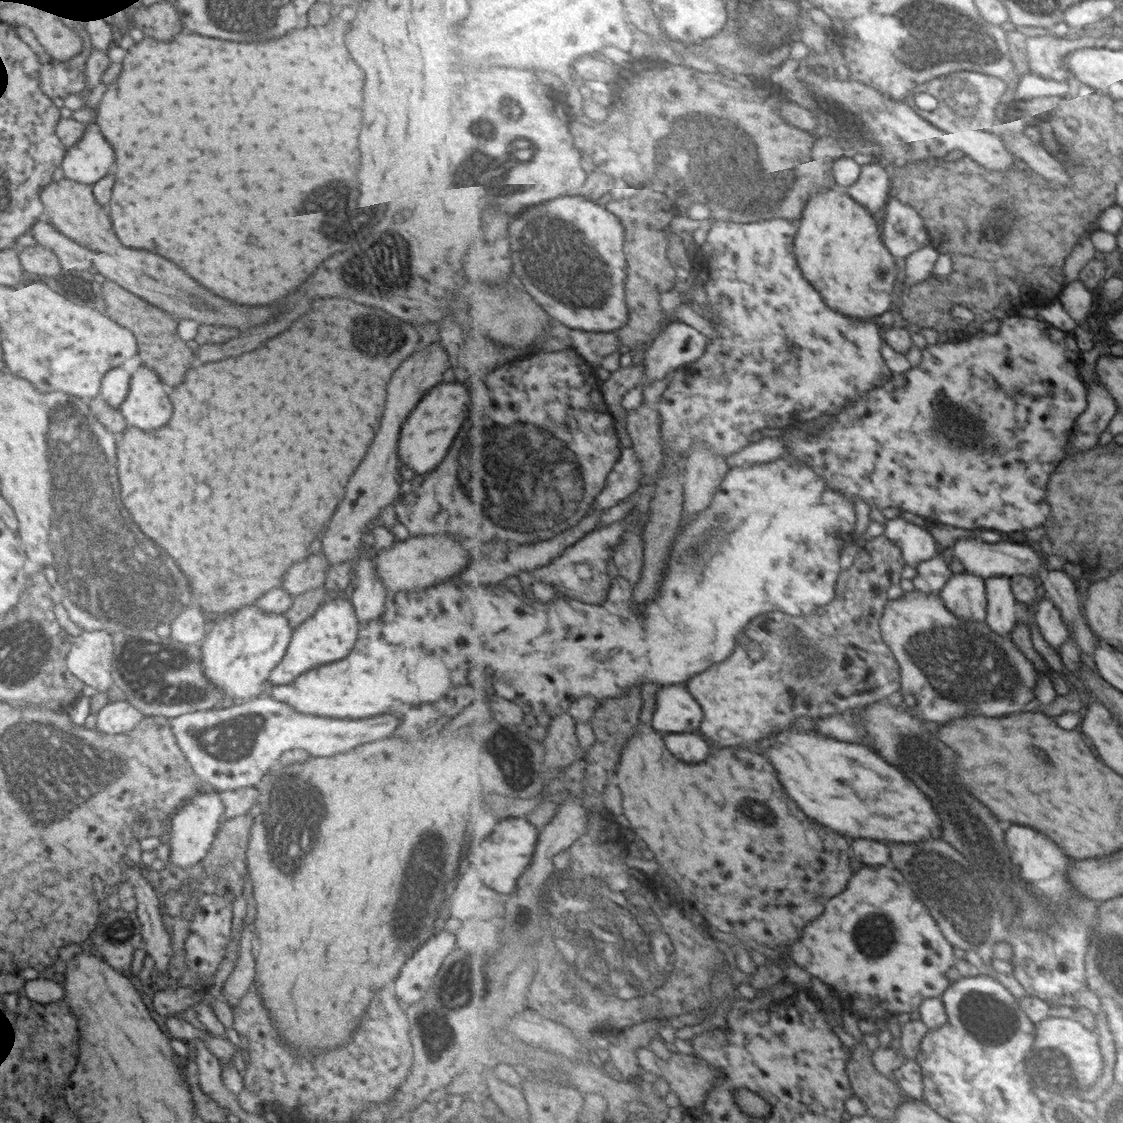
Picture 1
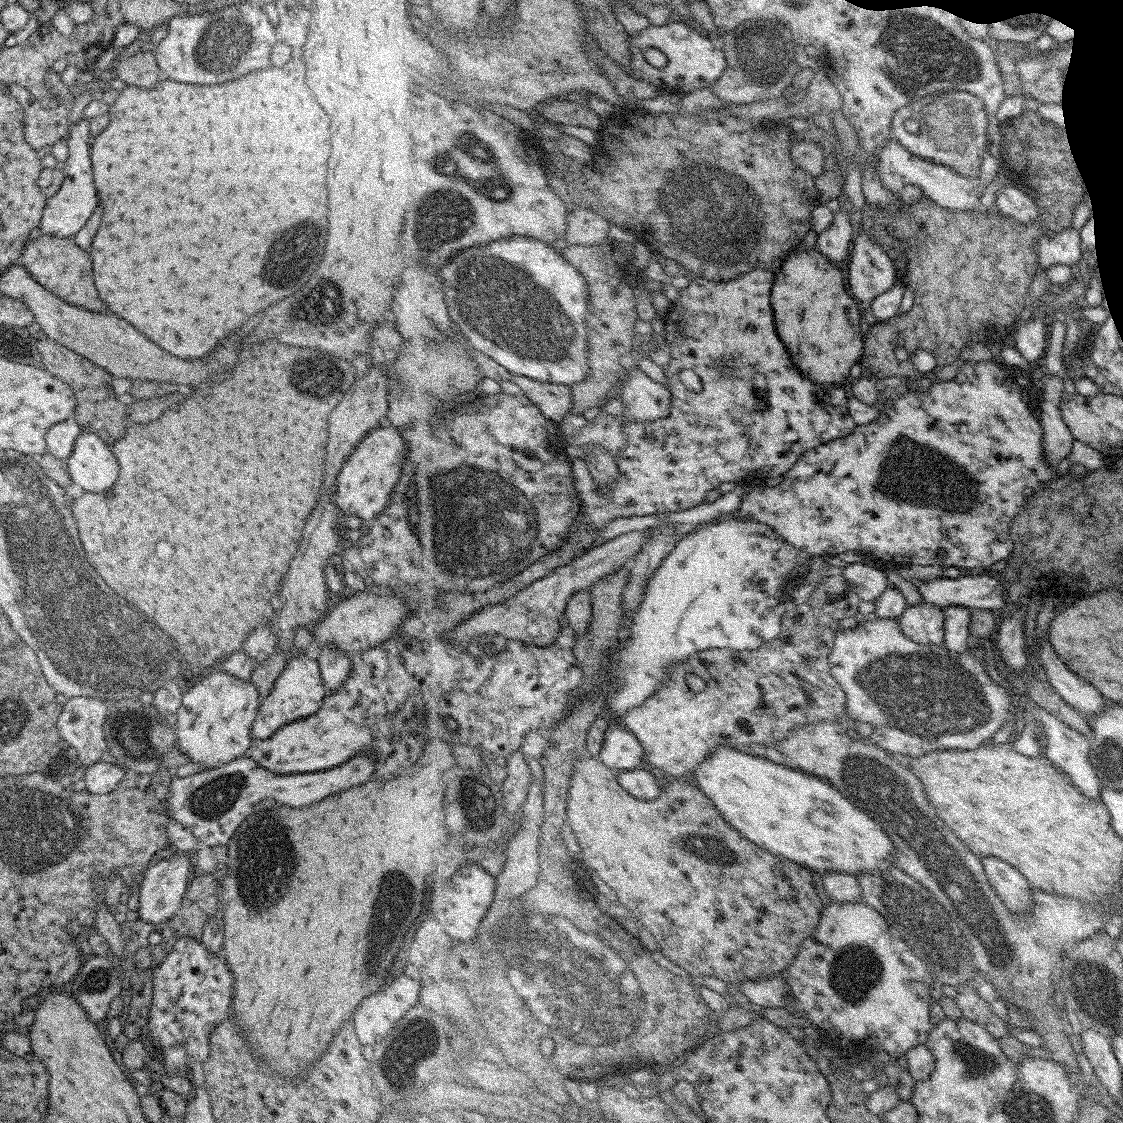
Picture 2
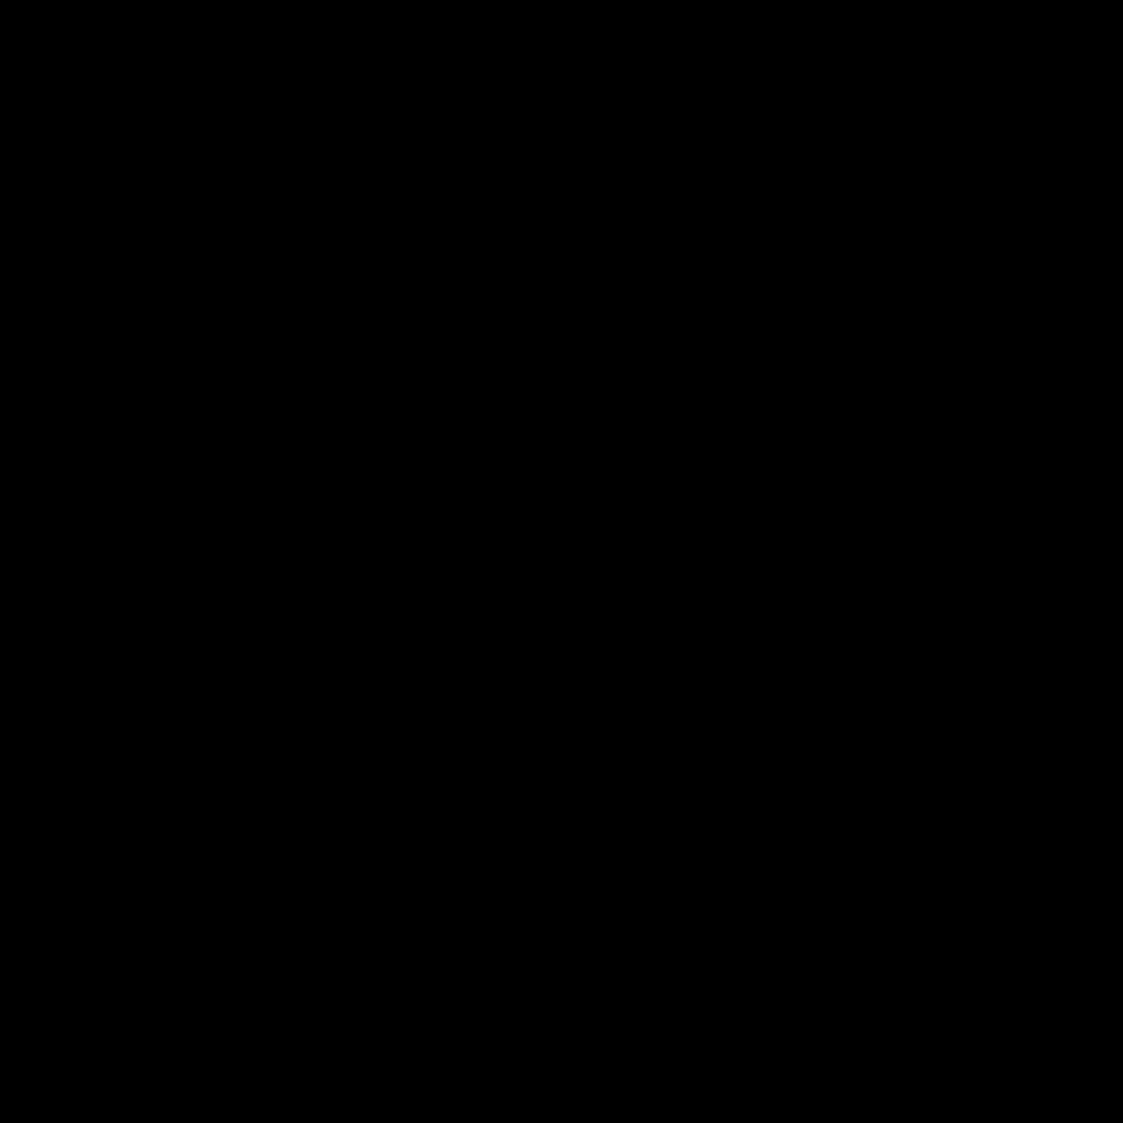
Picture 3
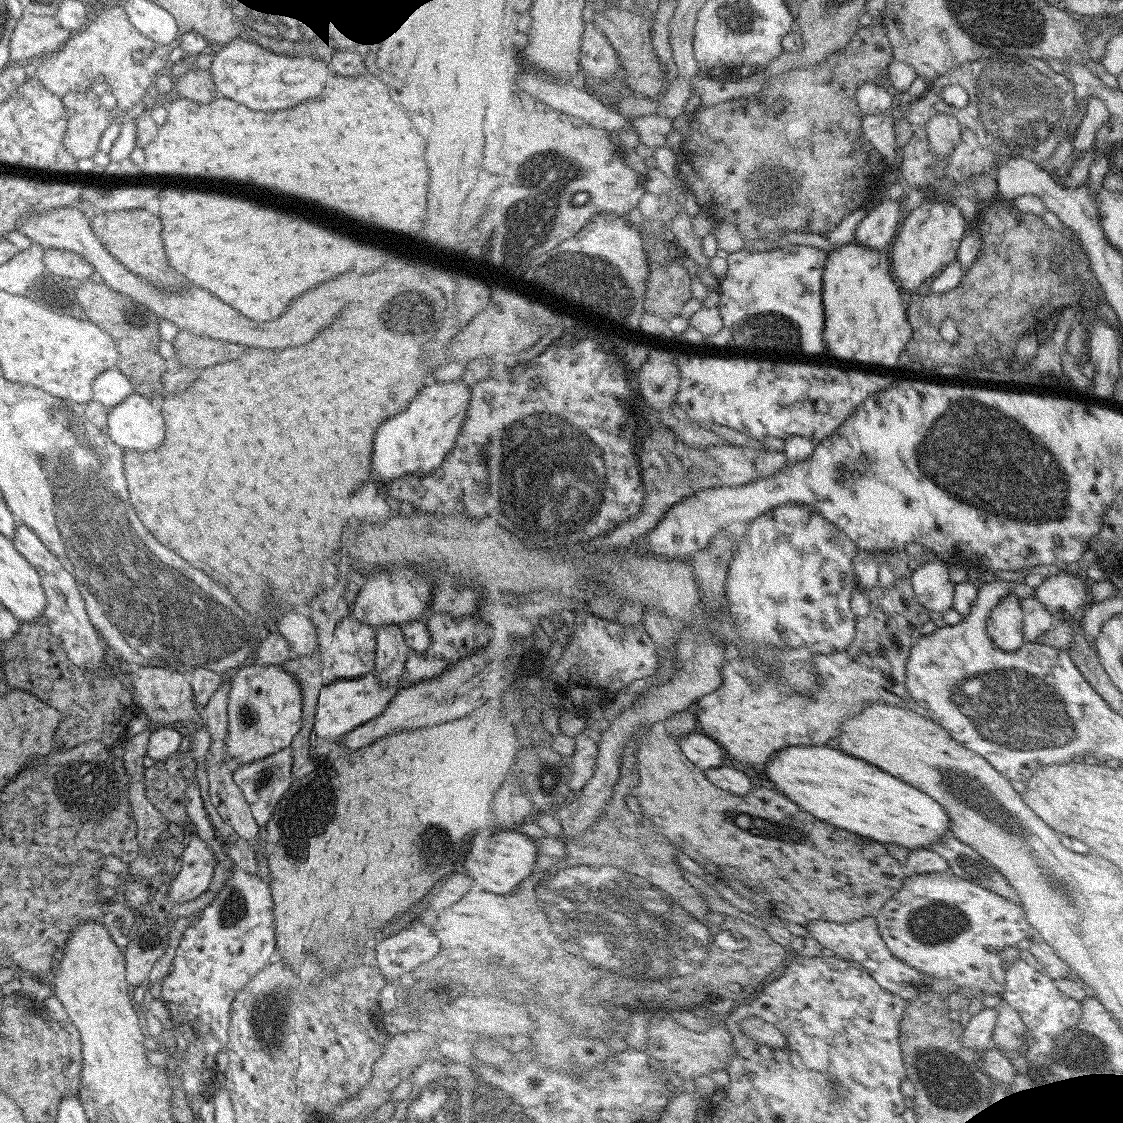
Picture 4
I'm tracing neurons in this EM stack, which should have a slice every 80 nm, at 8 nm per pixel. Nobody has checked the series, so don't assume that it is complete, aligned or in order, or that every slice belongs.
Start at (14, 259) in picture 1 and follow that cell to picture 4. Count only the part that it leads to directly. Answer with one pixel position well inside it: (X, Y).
(17, 275)

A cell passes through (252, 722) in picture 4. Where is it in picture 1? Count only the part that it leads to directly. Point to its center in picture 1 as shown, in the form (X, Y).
(237, 655)

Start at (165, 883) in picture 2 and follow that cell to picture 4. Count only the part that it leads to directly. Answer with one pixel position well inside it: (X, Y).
(196, 877)

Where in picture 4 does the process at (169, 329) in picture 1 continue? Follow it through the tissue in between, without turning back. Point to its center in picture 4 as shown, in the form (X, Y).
(132, 325)

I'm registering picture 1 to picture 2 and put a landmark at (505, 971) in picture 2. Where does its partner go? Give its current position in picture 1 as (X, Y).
(541, 923)

